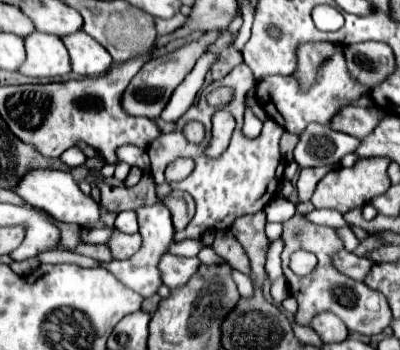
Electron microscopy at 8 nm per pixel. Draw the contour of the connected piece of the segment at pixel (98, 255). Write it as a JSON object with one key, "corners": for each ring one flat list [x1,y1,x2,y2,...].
{"corners":[[82,243,82,245,76,245,74,247,74,253,86,255,86,257,92,257,92,259,98,259,98,261,110,261,112,259,110,251,104,245,88,245,88,243]]}

